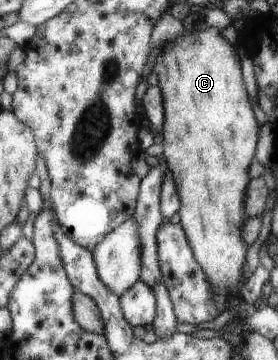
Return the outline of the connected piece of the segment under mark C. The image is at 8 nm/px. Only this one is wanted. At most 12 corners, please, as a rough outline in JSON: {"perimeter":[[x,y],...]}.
{"perimeter":[[215,27],[155,56],[180,225],[239,298],[257,130]]}

